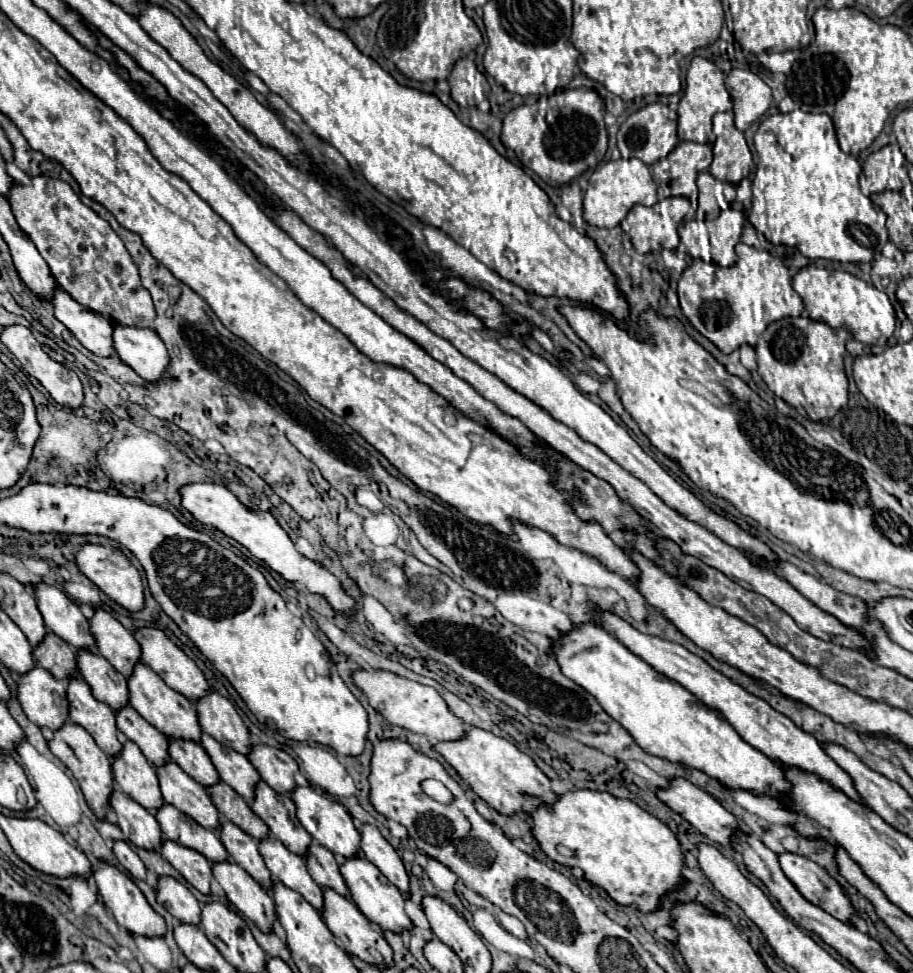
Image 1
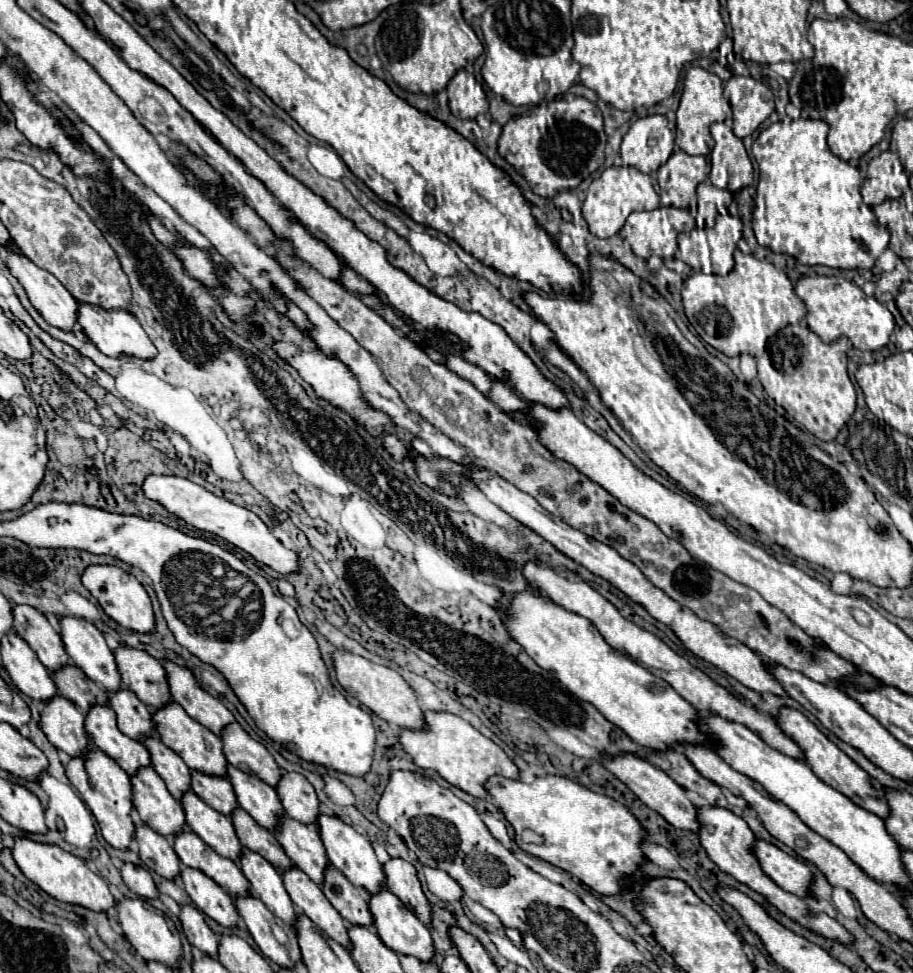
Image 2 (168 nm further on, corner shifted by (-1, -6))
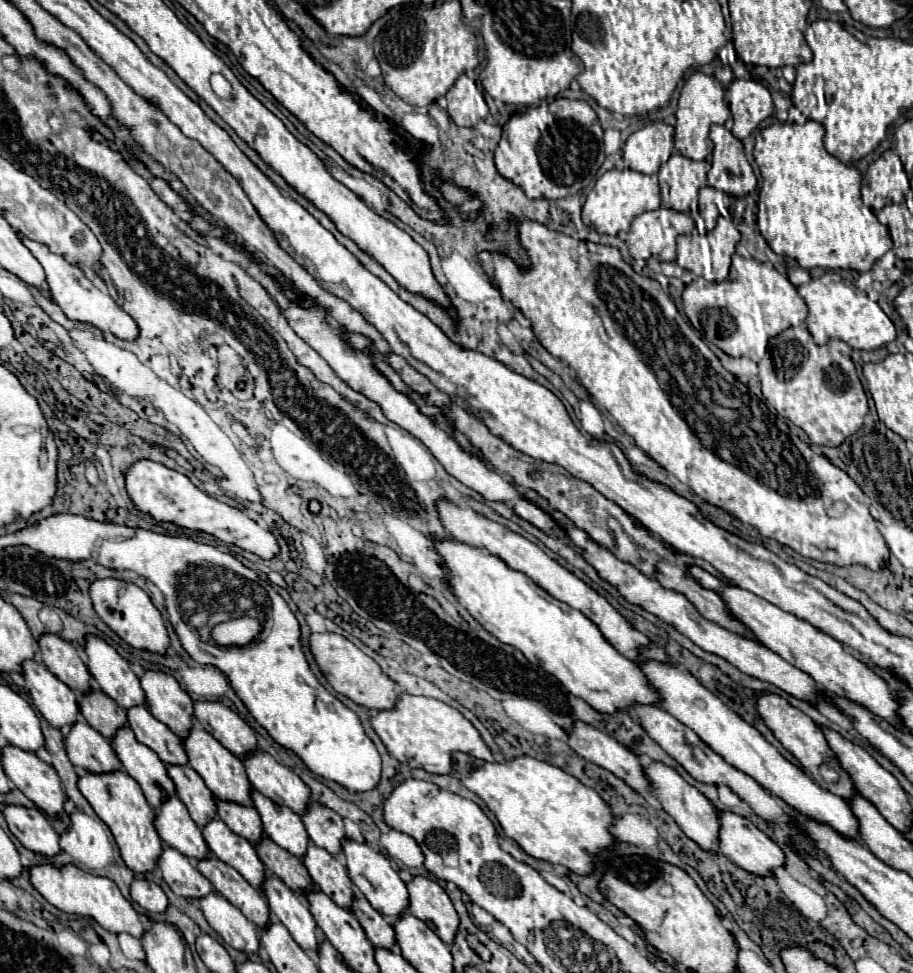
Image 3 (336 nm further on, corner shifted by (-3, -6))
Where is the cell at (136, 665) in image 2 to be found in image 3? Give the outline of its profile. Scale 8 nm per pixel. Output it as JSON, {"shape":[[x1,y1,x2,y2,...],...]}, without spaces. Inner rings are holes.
{"shape":[[145,670,139,676,141,688,145,692,145,704,149,712,163,724,167,724,177,736,185,738,191,728,193,700,181,690,179,682,165,672]]}

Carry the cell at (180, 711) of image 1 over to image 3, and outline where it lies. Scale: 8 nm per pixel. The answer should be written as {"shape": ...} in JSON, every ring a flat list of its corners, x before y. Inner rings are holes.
{"shape":[[193,726,183,742,185,752,189,754,189,766,205,780,205,784,209,786,209,790,213,790,213,794,221,800,231,800,231,802,239,802,239,804,251,804,251,782,247,780,243,762,239,756,231,754,225,746,221,746,209,732,205,732,199,726]]}

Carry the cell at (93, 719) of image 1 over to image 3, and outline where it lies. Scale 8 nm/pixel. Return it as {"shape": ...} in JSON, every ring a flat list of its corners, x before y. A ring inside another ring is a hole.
{"shape":[[129,726,117,730,117,734,109,742,125,772,141,786,151,808,159,808,161,792,175,794,175,784,167,776,161,758,157,758,157,754,145,744,139,744]]}

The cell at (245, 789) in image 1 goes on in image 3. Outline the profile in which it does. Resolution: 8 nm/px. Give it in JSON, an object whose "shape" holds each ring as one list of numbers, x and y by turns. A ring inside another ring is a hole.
{"shape":[[251,790,251,800,261,816,265,834,275,844,301,858,309,844,309,834,301,822,301,816,289,810,287,806,277,806,271,798,265,798,259,790]]}

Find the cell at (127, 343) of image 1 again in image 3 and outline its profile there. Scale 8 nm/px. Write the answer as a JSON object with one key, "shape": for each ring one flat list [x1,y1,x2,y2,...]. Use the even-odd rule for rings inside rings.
{"shape":[[19,234,19,238,23,240,23,244,33,252,33,256,41,262,41,266,45,268,45,274,47,274,47,284,51,288,51,294,53,294,53,300,59,304,59,308,65,312,65,316,69,320,75,320,75,322,83,322,83,324,91,324,95,328,99,328,101,332,105,334,113,334,121,340,129,340,133,342,139,334,139,326,137,322,133,322,133,318,129,318,129,314,125,314,125,310,119,308,119,304,109,296,107,290,103,290,101,286,93,284,79,266,73,266,69,262,65,262,63,256,57,256,57,254,51,254,47,246,41,246,25,236]]}

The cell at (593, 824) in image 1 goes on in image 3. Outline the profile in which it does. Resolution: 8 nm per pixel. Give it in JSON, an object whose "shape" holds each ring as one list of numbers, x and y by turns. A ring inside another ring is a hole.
{"shape":[[455,754,455,762,455,774,461,778,461,782,487,804,487,808,495,814,505,834,513,838,529,856,551,864,561,864,573,874,589,876,595,872,593,856,613,850,615,836,611,834,613,814,609,804,593,788,581,784,575,776,563,772,561,768,551,766,547,762,539,762,529,756,515,758,509,766,497,762,489,764,483,760,475,760,467,754]]}

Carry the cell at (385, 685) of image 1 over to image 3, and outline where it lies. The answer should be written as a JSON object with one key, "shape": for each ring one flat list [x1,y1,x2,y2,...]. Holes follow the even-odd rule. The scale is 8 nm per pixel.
{"shape":[[311,634,311,652,315,654,315,660,325,674,327,682,343,696,351,698,353,702,369,708,369,710,393,710,397,704,399,692,397,692,397,682,393,682,381,666,363,654,353,642,349,642,345,636,339,634]]}

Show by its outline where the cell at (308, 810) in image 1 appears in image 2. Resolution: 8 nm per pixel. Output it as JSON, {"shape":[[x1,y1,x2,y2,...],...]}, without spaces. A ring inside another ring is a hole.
{"shape":[[321,814,317,818,317,828,319,828,319,834,321,834,321,840,325,844,325,850,327,850,327,856,329,856,329,862,345,874,345,878,359,886,359,888,365,888,369,894,377,894,385,888,385,872,383,872,383,866,381,862,377,860,375,856,375,850,371,846,371,840,367,840,363,834,359,834,351,824,345,824,341,818,335,818,335,816,325,816]]}

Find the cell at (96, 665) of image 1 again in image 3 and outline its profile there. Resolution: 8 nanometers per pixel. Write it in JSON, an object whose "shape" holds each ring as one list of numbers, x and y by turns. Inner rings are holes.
{"shape":[[145,706,129,708,127,722,137,742,149,746,165,764,187,764,187,754,181,746,181,738,173,734,163,722,155,720]]}

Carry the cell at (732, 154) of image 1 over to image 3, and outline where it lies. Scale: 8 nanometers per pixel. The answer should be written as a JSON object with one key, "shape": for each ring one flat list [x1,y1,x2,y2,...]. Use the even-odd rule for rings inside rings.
{"shape":[[713,124,709,138,713,140,713,160,707,172,709,186,729,194,745,196,757,187,757,179,749,164,741,140,737,140,725,126]]}

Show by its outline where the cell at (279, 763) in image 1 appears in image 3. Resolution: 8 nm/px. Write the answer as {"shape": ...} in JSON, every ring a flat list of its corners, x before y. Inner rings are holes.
{"shape":[[309,802,305,814,301,814,301,820,313,844,325,848,331,854,341,852,341,840,345,838,345,828,337,812,319,802]]}

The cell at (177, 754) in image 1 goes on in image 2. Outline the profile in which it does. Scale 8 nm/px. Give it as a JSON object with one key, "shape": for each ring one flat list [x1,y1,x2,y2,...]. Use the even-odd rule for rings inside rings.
{"shape":[[193,770,191,772,191,788,205,804,209,804,213,810,221,812,227,818,239,806,237,796,233,792,233,786,225,778,205,776,205,774]]}

